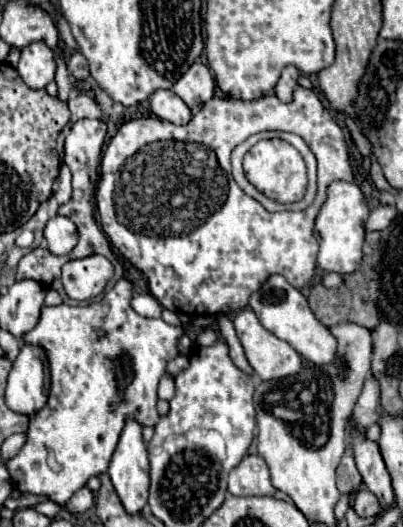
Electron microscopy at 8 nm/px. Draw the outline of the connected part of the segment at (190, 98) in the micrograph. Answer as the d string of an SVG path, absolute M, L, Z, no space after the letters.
M194 62L188 72L174 84L174 92L190 106L200 106L214 96L214 78L206 64Z

